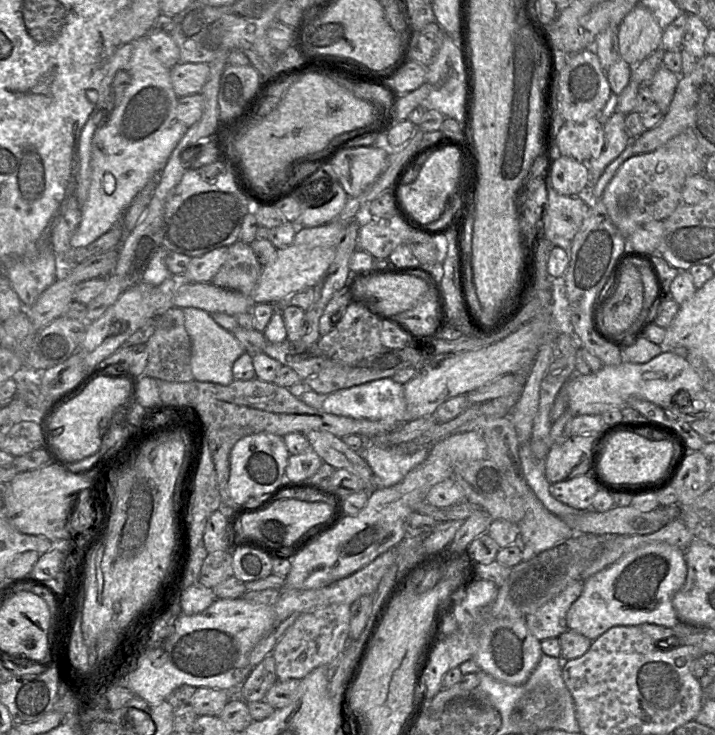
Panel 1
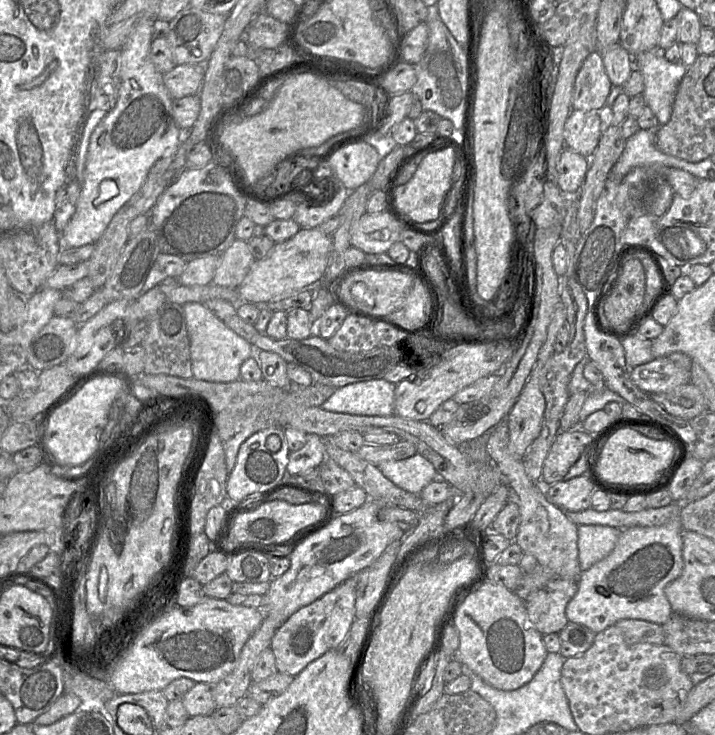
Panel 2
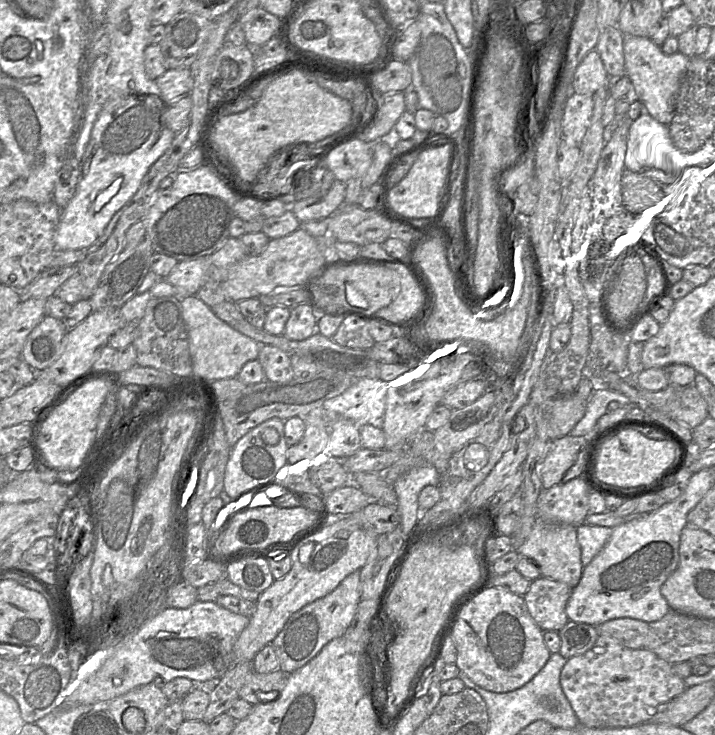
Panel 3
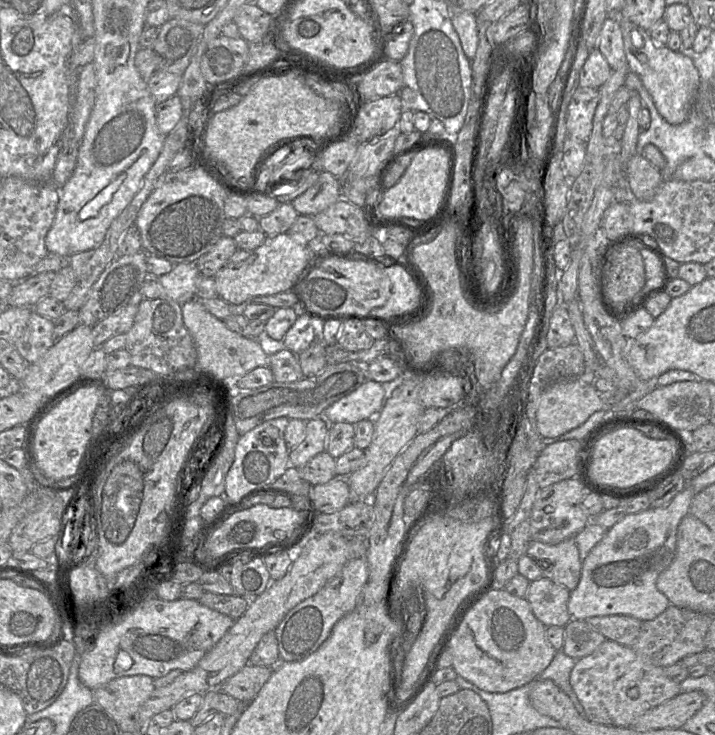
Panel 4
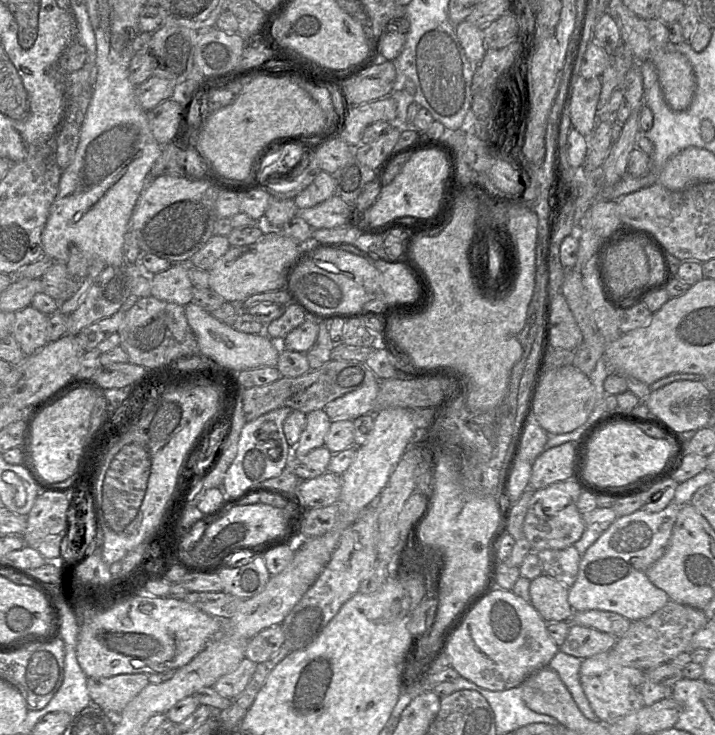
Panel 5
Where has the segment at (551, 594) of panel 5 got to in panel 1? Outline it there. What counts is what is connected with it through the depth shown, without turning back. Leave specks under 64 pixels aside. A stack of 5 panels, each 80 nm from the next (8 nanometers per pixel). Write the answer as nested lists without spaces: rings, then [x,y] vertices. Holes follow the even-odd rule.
[[[583,580],[571,582],[563,591],[525,617],[531,634],[539,641],[559,637],[568,630],[566,614],[583,591]]]

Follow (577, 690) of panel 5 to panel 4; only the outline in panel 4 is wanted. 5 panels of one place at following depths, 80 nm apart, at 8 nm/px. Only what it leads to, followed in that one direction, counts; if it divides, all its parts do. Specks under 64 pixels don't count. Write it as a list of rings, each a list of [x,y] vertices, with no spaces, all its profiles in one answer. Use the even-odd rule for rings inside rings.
[[[562,650],[555,653],[549,666],[542,671],[538,679],[553,681],[571,699],[579,714],[584,714],[583,707],[579,702],[570,684],[570,673],[576,664],[576,659],[567,656]]]

